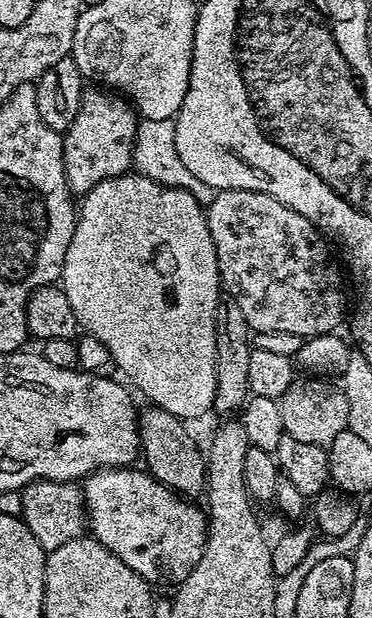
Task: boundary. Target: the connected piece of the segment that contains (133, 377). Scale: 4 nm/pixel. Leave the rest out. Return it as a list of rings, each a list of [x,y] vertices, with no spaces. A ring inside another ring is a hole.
[[[137,171],[96,183],[96,187],[89,189],[81,198],[80,212],[74,223],[72,243],[68,243],[68,255],[64,255],[60,287],[64,295],[68,295],[68,303],[72,303],[72,311],[76,311],[76,319],[80,322],[81,328],[89,336],[100,339],[100,343],[104,343],[104,347],[112,351],[117,372],[119,374],[122,372],[121,376],[135,390],[138,388],[150,400],[147,402],[151,406],[183,419],[202,417],[206,412],[209,414],[213,410],[216,395],[216,323],[214,320],[220,300],[220,282],[216,263],[216,243],[212,243],[212,231],[208,227],[206,209],[191,193],[156,183]]]

